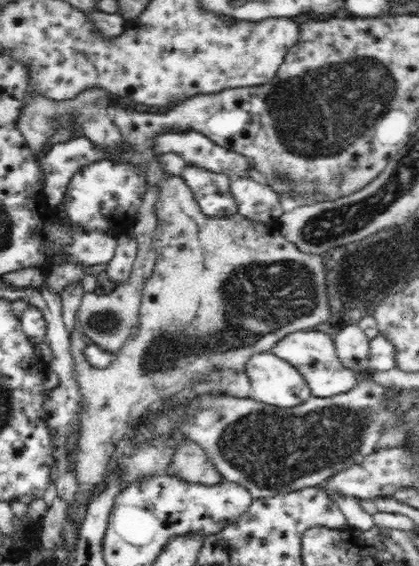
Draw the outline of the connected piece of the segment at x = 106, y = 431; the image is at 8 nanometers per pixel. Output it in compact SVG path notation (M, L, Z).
M156 159L149 163L146 178L148 184L159 184L159 197L154 208L158 221L152 244L156 258L151 276L140 292L136 324L116 353L116 359L105 369L87 361L83 352L86 345L77 330L77 320L70 334L70 353L75 361L79 393L83 397L82 434L77 441L78 480L83 485L83 496L87 496L88 489L103 479L114 443L133 418L149 407L213 379L215 371L244 371L249 356L270 352L284 335L315 329L328 318L327 280L322 256L303 254L287 241L281 231L257 225L239 212L223 218L204 215L187 180L181 176L164 175Z

